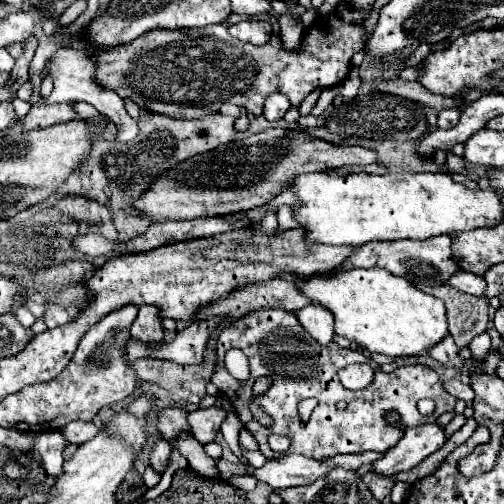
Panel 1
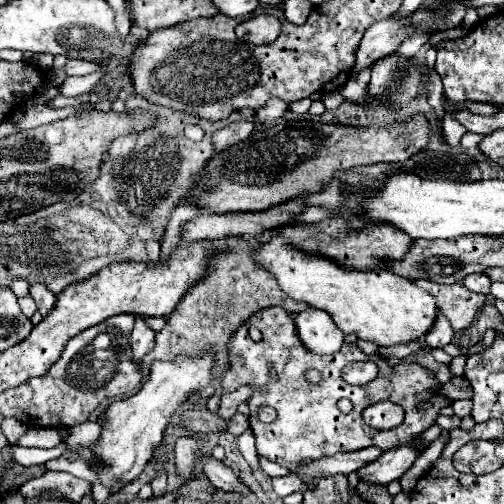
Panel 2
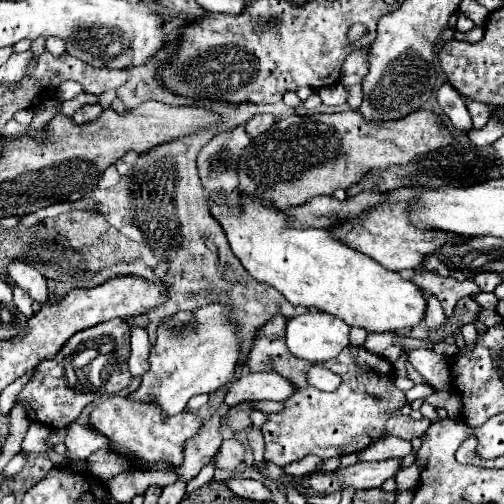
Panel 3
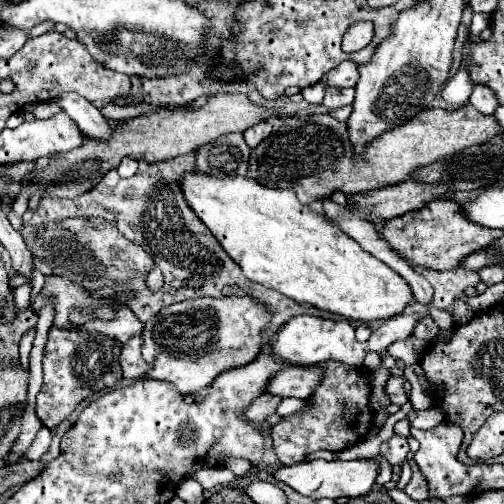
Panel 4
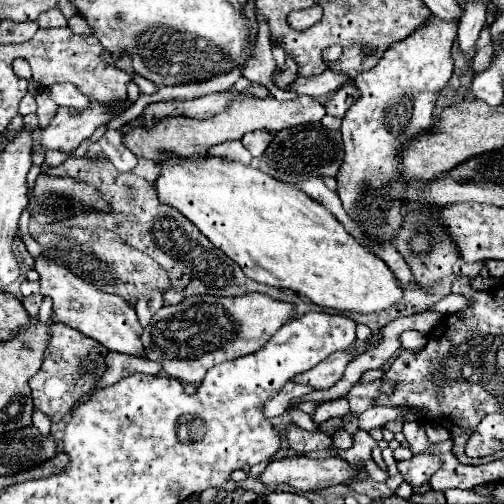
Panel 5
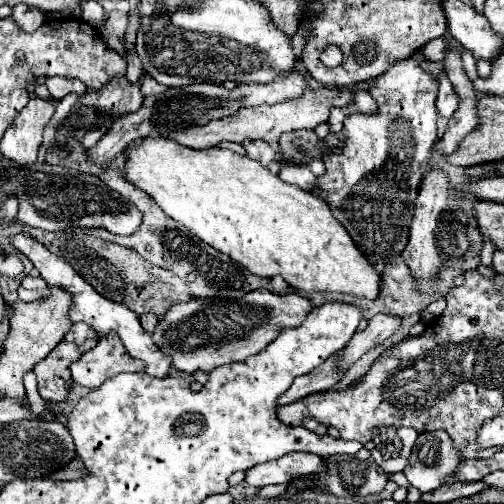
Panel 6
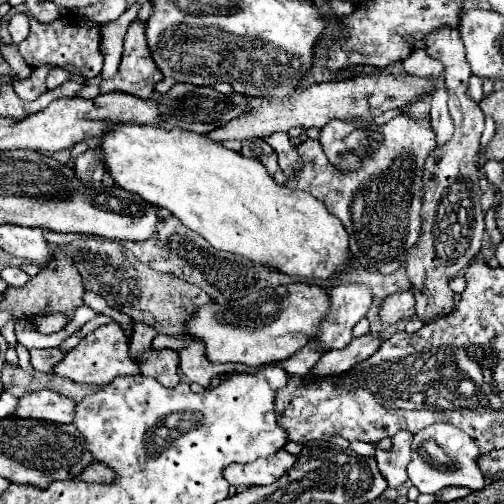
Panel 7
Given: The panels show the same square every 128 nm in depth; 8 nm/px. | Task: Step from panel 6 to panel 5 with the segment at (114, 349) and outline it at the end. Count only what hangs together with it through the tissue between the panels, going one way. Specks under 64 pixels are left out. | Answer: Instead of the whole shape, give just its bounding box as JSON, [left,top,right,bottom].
[96,352,162,388]

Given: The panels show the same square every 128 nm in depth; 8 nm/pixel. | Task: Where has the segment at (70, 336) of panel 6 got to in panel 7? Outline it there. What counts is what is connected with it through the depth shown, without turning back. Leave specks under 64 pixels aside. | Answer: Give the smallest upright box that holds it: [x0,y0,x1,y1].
[30,348,64,374]

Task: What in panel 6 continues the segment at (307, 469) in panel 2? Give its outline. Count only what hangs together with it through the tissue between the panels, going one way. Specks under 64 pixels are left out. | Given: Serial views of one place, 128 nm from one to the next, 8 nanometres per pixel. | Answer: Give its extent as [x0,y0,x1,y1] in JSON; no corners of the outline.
[404,432,462,492]

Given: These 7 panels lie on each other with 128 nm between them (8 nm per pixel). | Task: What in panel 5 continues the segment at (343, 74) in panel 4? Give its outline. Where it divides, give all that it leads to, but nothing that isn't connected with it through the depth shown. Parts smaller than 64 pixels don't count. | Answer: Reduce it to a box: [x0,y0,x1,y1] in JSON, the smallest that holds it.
[290,70,348,98]

